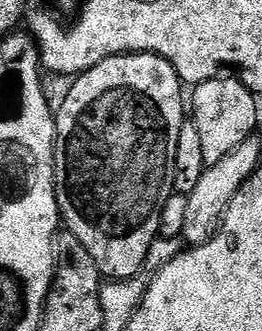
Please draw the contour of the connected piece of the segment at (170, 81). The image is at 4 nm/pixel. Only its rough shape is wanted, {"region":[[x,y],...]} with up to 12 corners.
{"region":[[156,54],[78,75],[55,195],[107,280],[175,193],[185,86]]}

